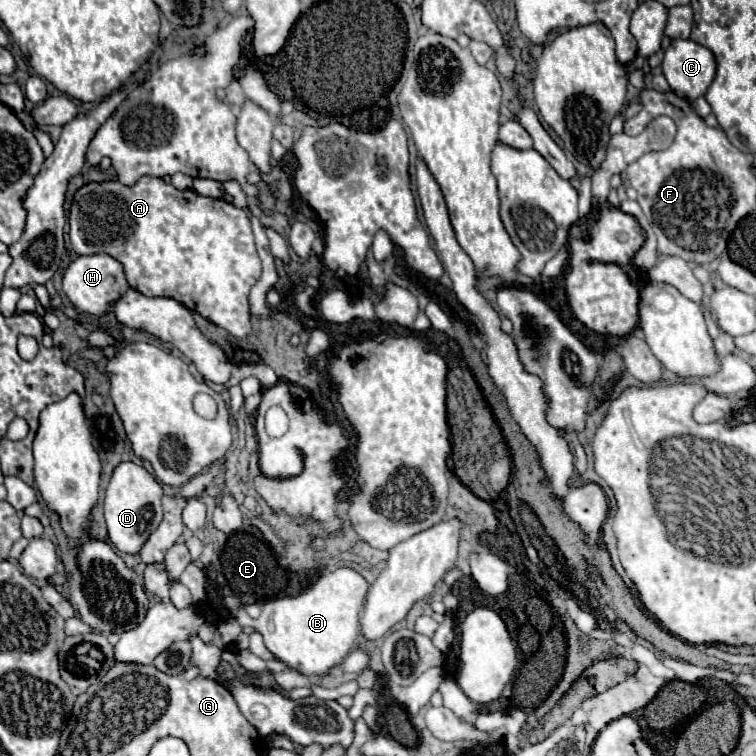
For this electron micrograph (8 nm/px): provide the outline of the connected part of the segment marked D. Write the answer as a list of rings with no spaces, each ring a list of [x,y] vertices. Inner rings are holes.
[[[133,461],[119,463],[111,475],[109,487],[105,491],[103,511],[107,521],[107,531],[111,537],[111,543],[121,551],[129,555],[137,555],[145,539],[157,529],[157,525],[163,519],[163,487],[155,479],[151,471],[147,471],[143,465],[135,465]]]

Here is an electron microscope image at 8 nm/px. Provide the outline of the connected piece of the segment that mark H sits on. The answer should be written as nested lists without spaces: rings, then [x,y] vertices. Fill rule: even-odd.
[[[105,253],[77,257],[65,269],[65,275],[63,275],[63,293],[69,297],[69,301],[77,309],[81,309],[85,313],[93,313],[93,315],[107,313],[109,303],[119,299],[127,289],[129,289],[129,283],[125,281],[121,263],[117,259],[113,259],[111,255],[105,255]]]

